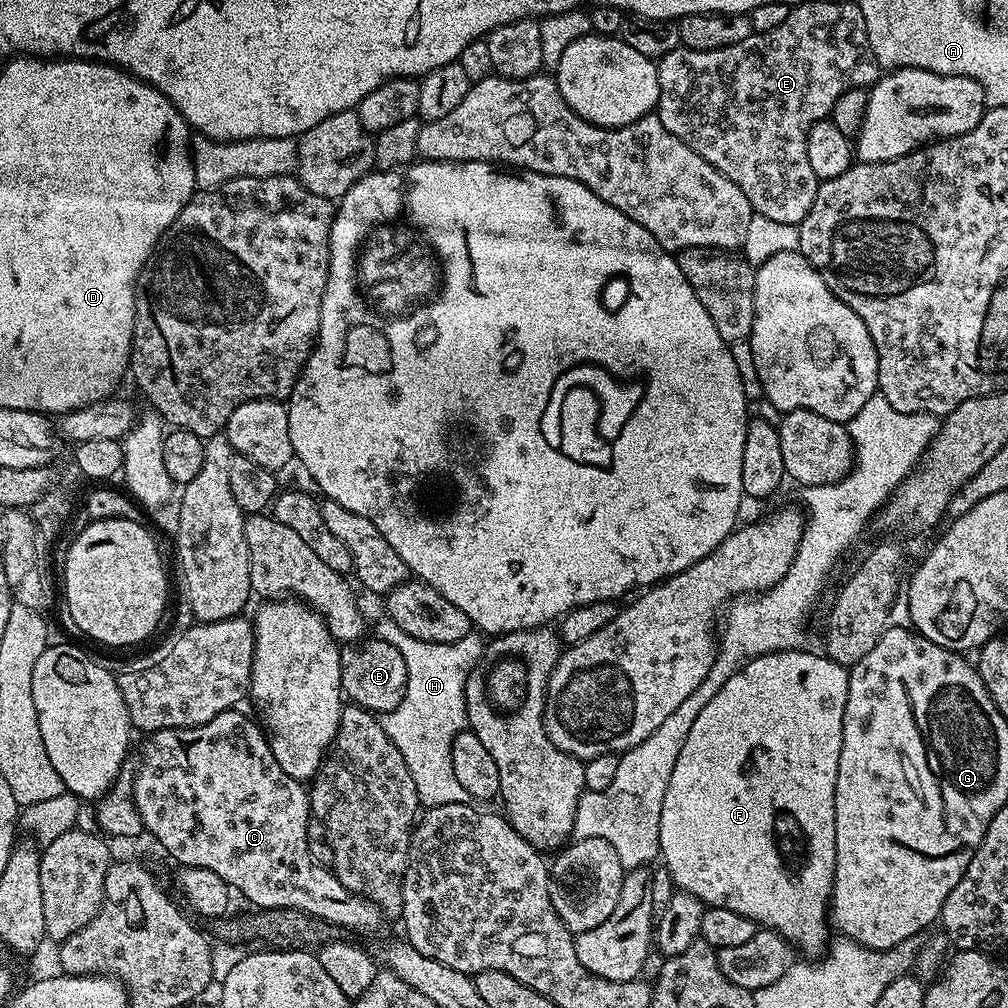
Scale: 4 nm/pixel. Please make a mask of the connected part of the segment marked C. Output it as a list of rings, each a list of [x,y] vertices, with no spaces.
[[[233,710],[218,714],[210,722],[197,728],[163,728],[151,733],[145,739],[148,741],[144,744],[144,757],[141,758],[140,769],[137,770],[136,776],[134,775],[132,780],[132,797],[144,823],[144,832],[147,835],[152,835],[177,860],[177,865],[185,868],[214,870],[214,874],[218,874],[218,878],[225,880],[229,888],[235,890],[239,895],[241,892],[250,903],[257,904],[257,909],[289,908],[292,912],[301,912],[325,925],[333,924],[336,928],[345,928],[348,932],[378,931],[383,924],[386,924],[385,917],[380,915],[378,906],[374,906],[369,900],[346,890],[346,886],[342,886],[342,882],[338,882],[335,872],[318,866],[318,862],[314,862],[314,858],[310,858],[306,842],[306,826],[310,819],[309,793],[301,781],[290,778],[290,774],[286,774],[286,770],[282,770],[282,766],[278,766],[278,758],[274,758],[274,754],[270,750],[263,727],[255,719],[252,720],[247,720],[240,710]]]

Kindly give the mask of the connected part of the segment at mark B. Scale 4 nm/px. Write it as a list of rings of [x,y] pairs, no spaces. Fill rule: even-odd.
[[[379,638],[371,639],[365,639],[359,646],[348,646],[341,651],[340,687],[351,703],[365,708],[367,712],[392,712],[406,694],[406,662],[402,662],[402,654],[398,654],[398,650],[390,642]],[[360,646],[361,648],[356,648]]]

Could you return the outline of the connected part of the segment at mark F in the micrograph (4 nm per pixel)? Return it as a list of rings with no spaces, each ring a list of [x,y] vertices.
[[[789,650],[787,652],[771,652],[765,656],[756,656],[753,660],[747,661],[735,674],[733,674],[725,684],[720,687],[718,694],[710,698],[694,720],[694,726],[690,728],[690,734],[686,736],[686,743],[682,746],[682,754],[678,754],[678,762],[674,764],[674,774],[670,774],[670,786],[666,786],[666,798],[662,800],[662,822],[660,823],[660,856],[662,857],[662,867],[669,871],[670,878],[675,887],[693,896],[695,900],[700,900],[705,906],[710,908],[725,908],[734,910],[734,914],[742,914],[750,918],[757,926],[777,932],[783,936],[789,944],[798,946],[805,952],[805,957],[816,958],[829,947],[828,928],[830,932],[830,897],[832,895],[832,884],[835,882],[836,874],[836,839],[834,838],[834,786],[838,782],[838,758],[842,754],[842,728],[844,722],[844,711],[846,710],[846,700],[848,694],[848,673],[849,669],[843,668],[838,662],[831,660],[826,654],[820,656],[816,652],[809,650]]]

